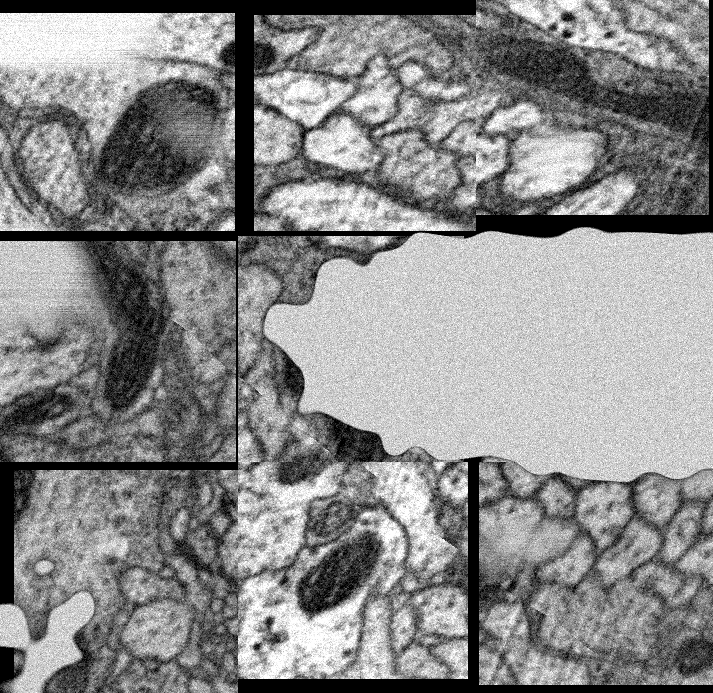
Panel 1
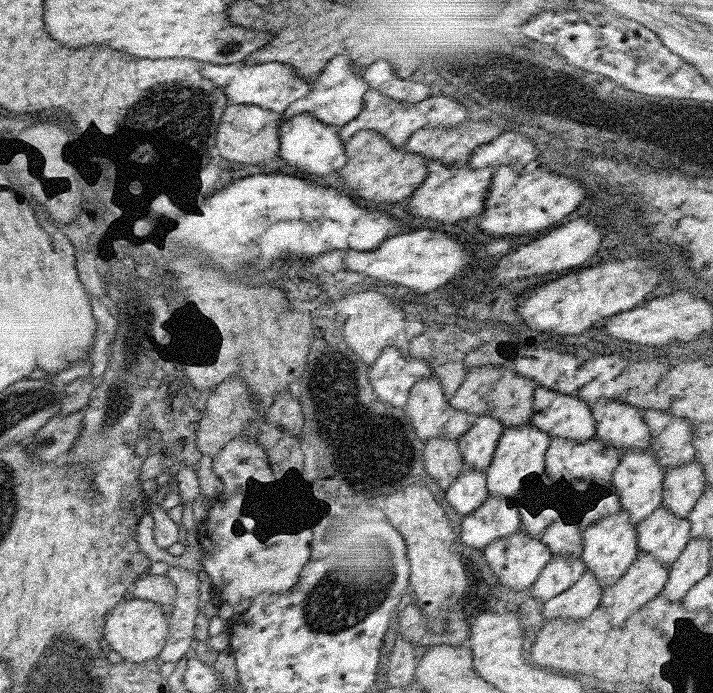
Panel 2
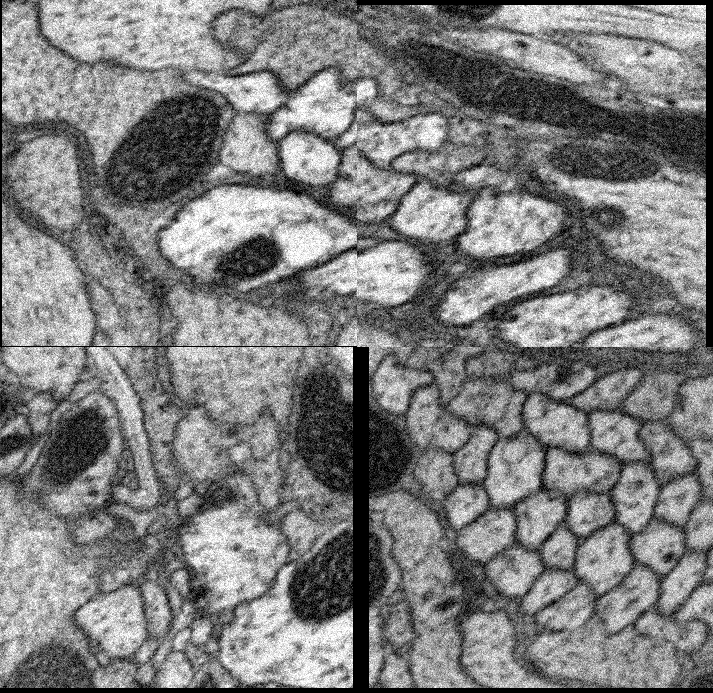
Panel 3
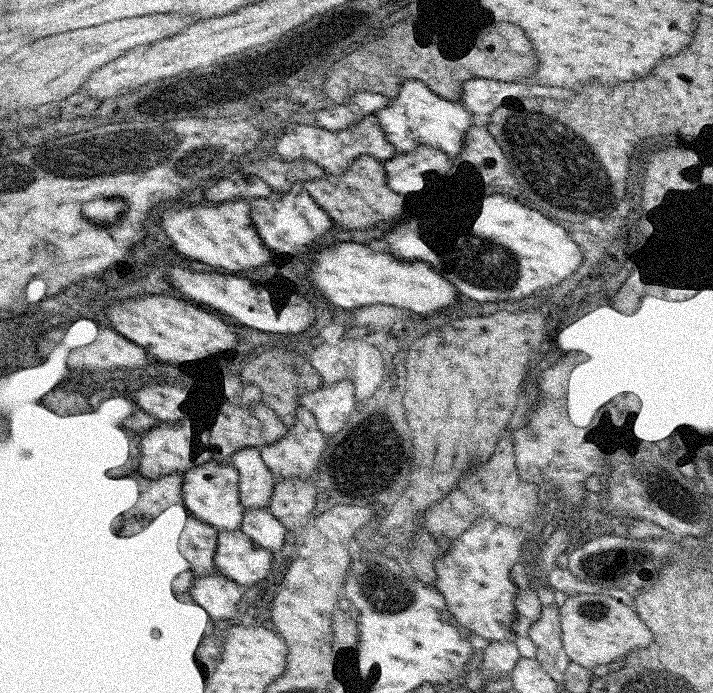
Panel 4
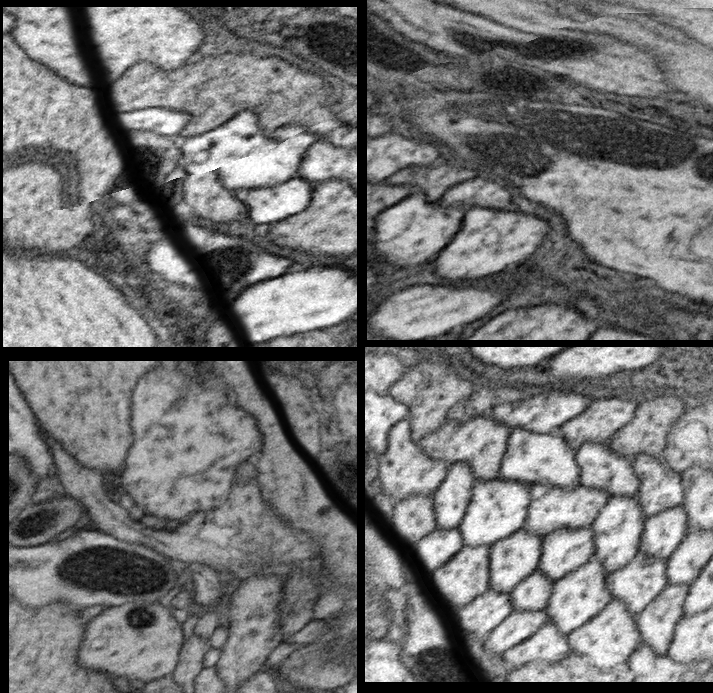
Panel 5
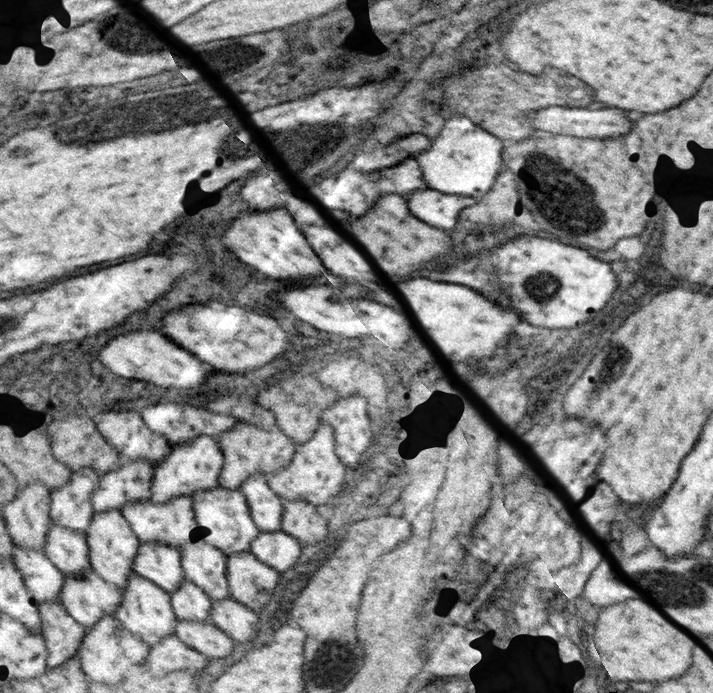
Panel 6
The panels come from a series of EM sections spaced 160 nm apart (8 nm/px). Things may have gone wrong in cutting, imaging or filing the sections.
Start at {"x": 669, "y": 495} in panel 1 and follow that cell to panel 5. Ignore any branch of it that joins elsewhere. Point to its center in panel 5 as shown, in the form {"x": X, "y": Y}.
{"x": 645, "y": 578}

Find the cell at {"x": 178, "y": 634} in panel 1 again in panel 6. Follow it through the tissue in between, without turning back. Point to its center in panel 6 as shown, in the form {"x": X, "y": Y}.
{"x": 634, "y": 642}

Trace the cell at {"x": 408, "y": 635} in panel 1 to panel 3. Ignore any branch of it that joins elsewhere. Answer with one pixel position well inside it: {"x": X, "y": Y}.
{"x": 396, "y": 680}

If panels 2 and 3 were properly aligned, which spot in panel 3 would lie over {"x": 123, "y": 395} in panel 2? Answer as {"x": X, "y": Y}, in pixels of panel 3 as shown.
{"x": 109, "y": 387}

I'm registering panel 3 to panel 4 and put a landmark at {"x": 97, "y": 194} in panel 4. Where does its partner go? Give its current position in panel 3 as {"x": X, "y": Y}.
{"x": 607, "y": 199}

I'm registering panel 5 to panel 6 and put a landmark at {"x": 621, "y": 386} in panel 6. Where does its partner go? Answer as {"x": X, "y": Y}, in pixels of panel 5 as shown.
{"x": 119, "y": 373}

